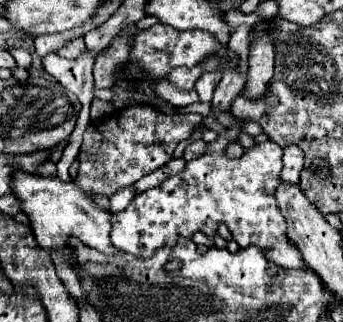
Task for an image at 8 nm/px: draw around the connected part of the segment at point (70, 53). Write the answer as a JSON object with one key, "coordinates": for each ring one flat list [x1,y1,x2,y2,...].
{"coordinates":[[73,37,73,39,69,39,69,41,57,51,57,55,67,57,67,59,75,59,75,57,79,57,83,51,85,51,85,47,83,47,83,37]]}

